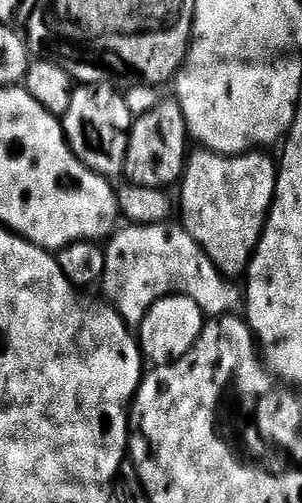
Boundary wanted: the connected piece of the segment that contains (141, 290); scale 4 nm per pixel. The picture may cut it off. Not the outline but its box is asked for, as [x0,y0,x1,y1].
[101,221,242,327]

